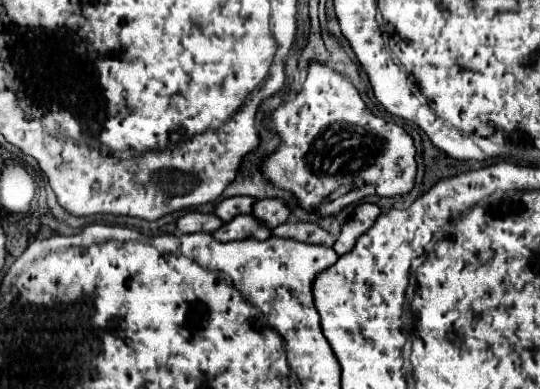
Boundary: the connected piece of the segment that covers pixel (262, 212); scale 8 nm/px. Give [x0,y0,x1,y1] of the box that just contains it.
[252,199,290,227]

